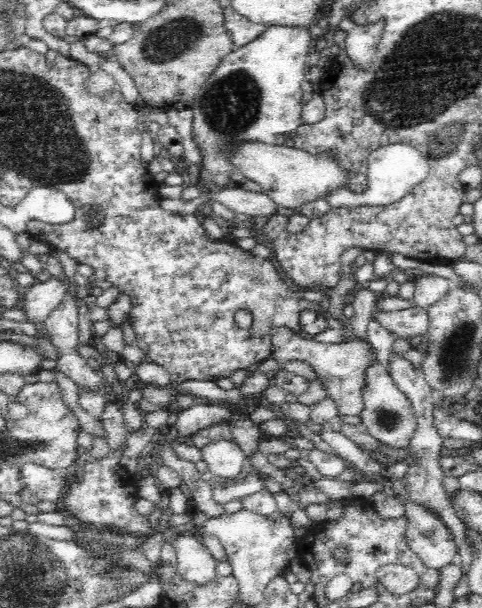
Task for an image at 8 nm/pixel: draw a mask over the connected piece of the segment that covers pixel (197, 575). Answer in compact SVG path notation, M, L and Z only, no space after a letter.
M180 535L174 542L176 551L176 571L194 585L210 585L218 579L217 562L196 536Z

